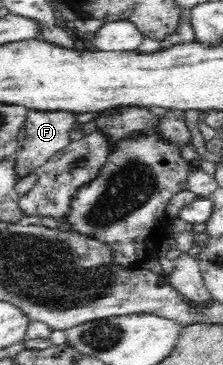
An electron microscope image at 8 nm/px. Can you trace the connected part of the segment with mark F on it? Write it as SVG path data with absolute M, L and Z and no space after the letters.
M30 109L24 123L26 133L24 147L17 155L19 177L28 175L37 166L43 165L54 153L69 145L71 131L79 126L77 119L79 119L79 112L75 111Z

